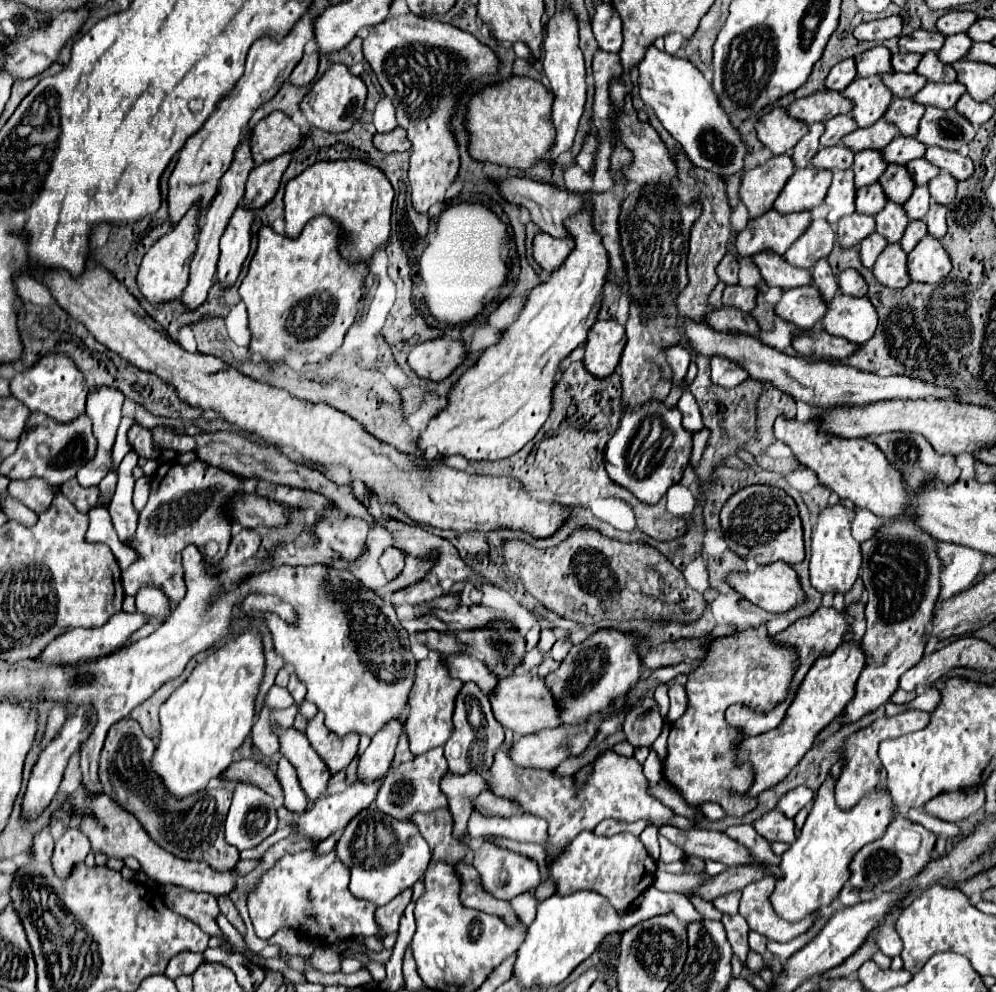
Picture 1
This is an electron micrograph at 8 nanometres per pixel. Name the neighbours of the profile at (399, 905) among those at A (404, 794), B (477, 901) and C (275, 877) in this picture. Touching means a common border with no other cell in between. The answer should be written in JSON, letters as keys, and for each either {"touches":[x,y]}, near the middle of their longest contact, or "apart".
{"A":"apart","B":"apart","C":{"touches":[375,923]}}

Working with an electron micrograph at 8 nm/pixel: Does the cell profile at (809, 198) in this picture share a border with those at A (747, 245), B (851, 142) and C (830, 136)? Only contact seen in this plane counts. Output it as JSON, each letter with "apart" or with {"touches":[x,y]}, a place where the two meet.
{"A":{"touches":[791,211]},"B":"apart","C":"apart"}

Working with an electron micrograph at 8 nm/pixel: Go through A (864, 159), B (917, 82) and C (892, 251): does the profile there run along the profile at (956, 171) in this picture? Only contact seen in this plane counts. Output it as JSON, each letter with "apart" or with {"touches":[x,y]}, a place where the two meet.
{"A":"apart","B":"apart","C":"apart"}

